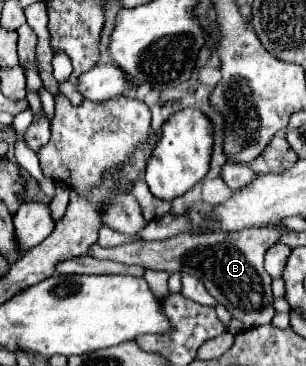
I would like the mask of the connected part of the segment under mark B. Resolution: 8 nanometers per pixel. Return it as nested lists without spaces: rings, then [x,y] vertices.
[[[243,229],[239,233],[181,233],[165,241],[135,241],[119,247],[103,249],[93,245],[89,255],[97,259],[109,259],[127,265],[143,265],[147,269],[159,271],[185,271],[201,279],[207,291],[221,303],[235,319],[239,319],[247,329],[271,323],[273,291],[271,277],[265,275],[263,255],[279,239],[279,229]]]

